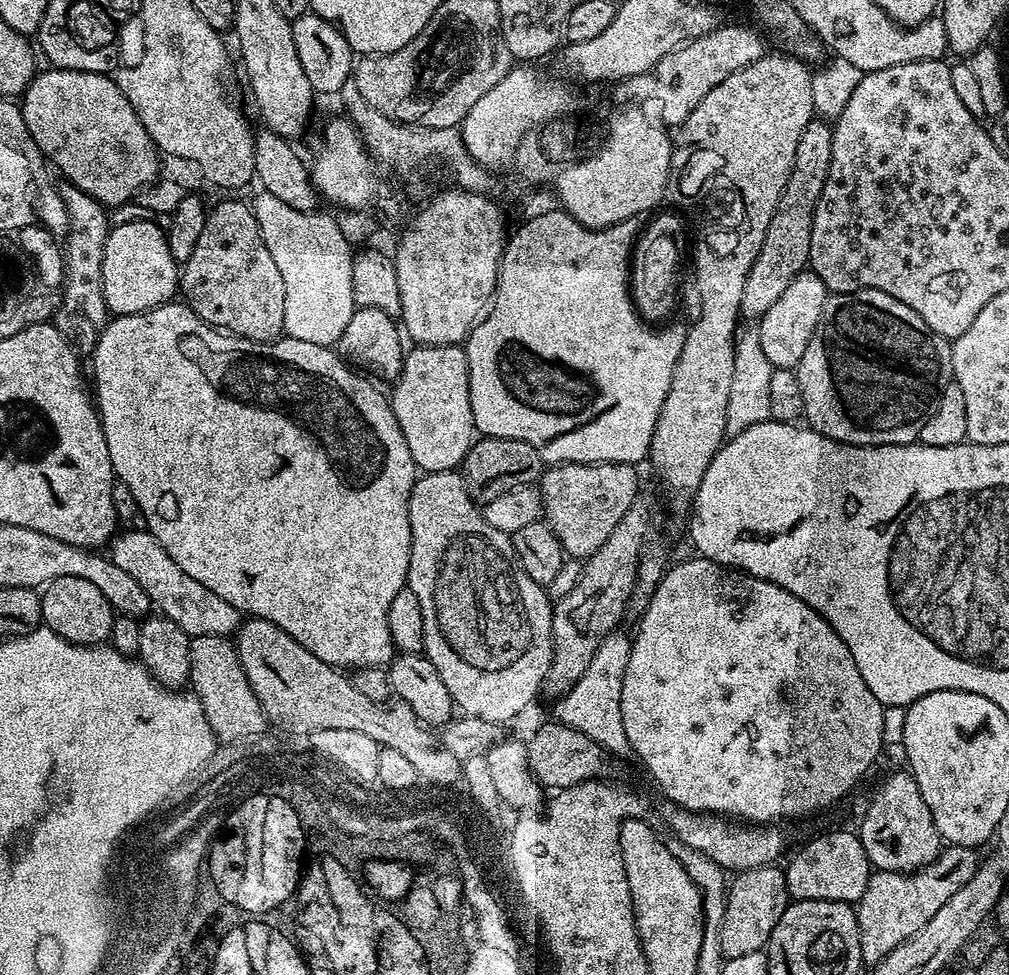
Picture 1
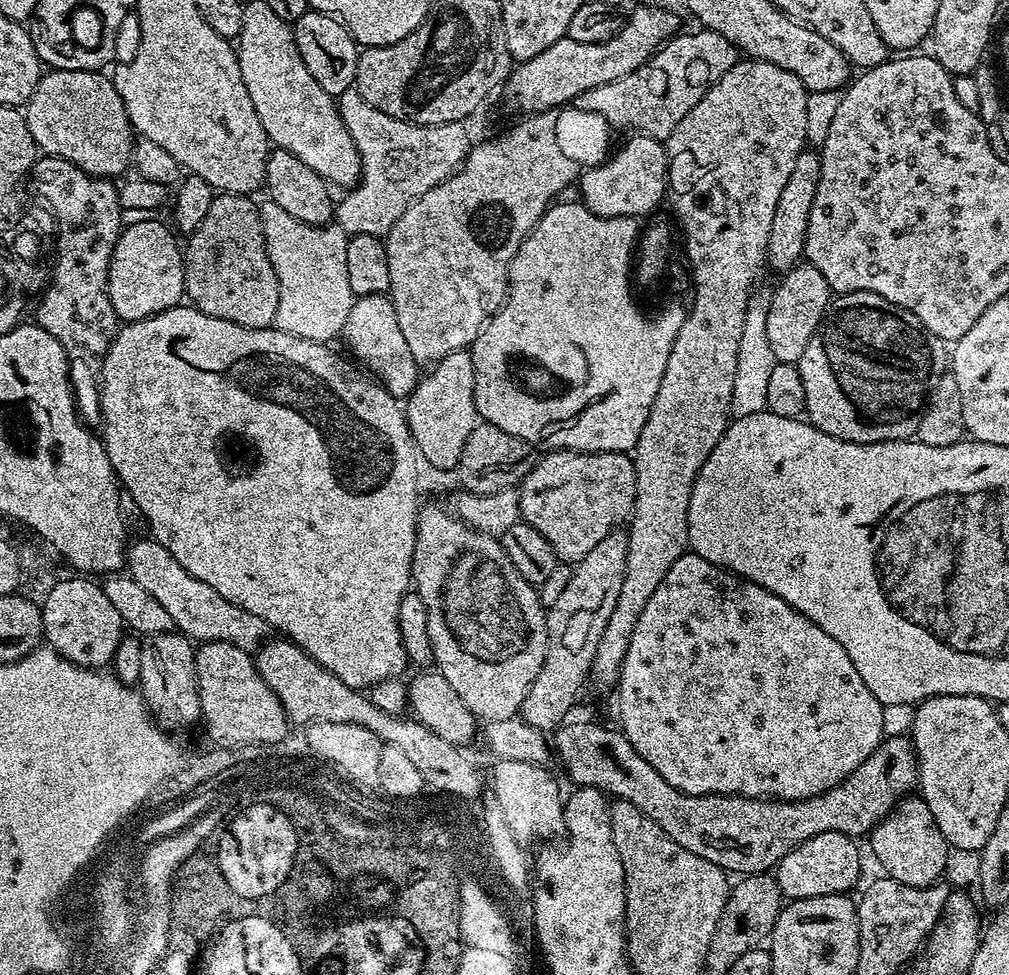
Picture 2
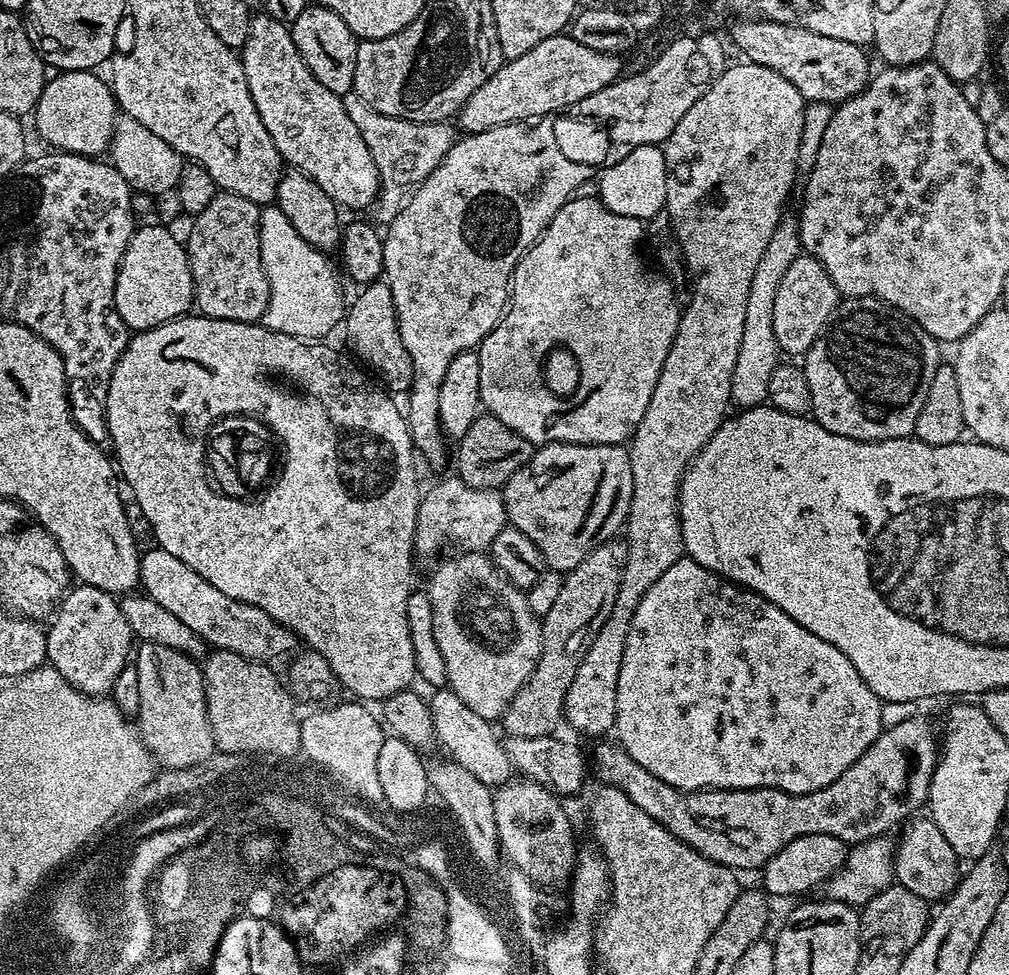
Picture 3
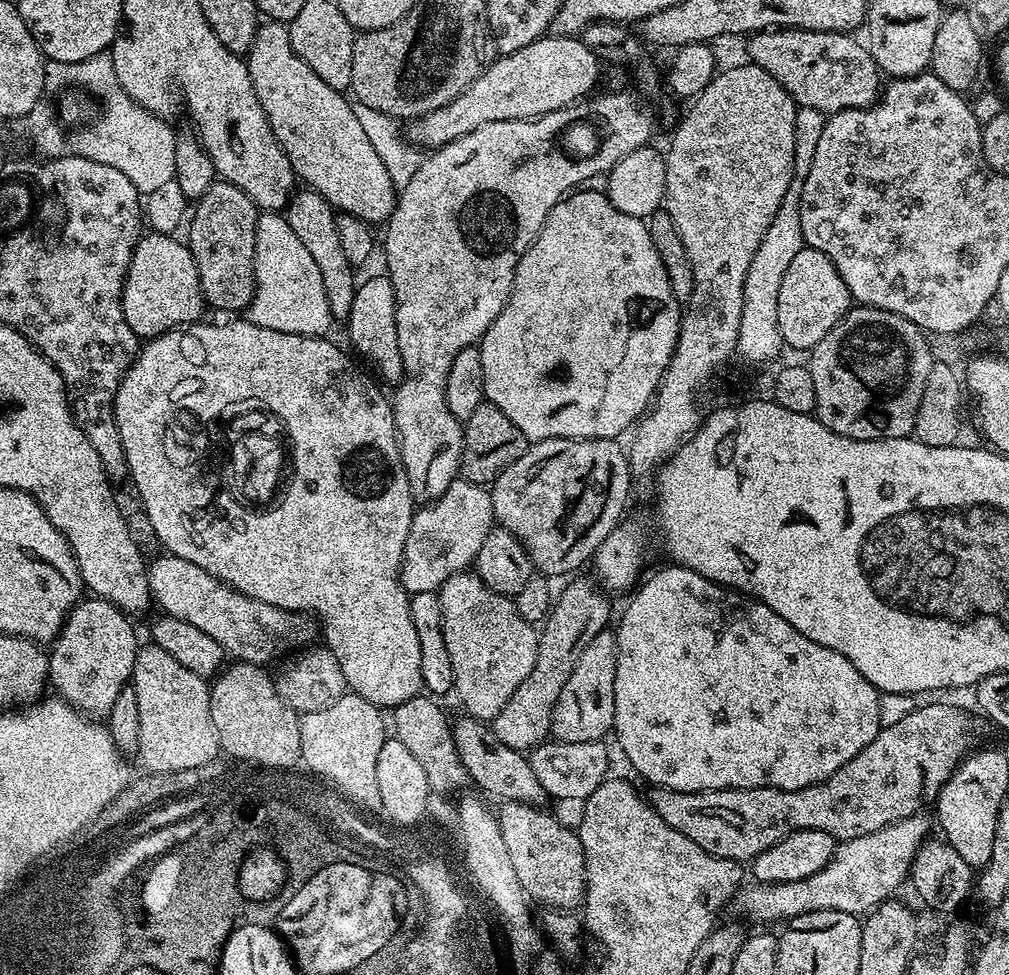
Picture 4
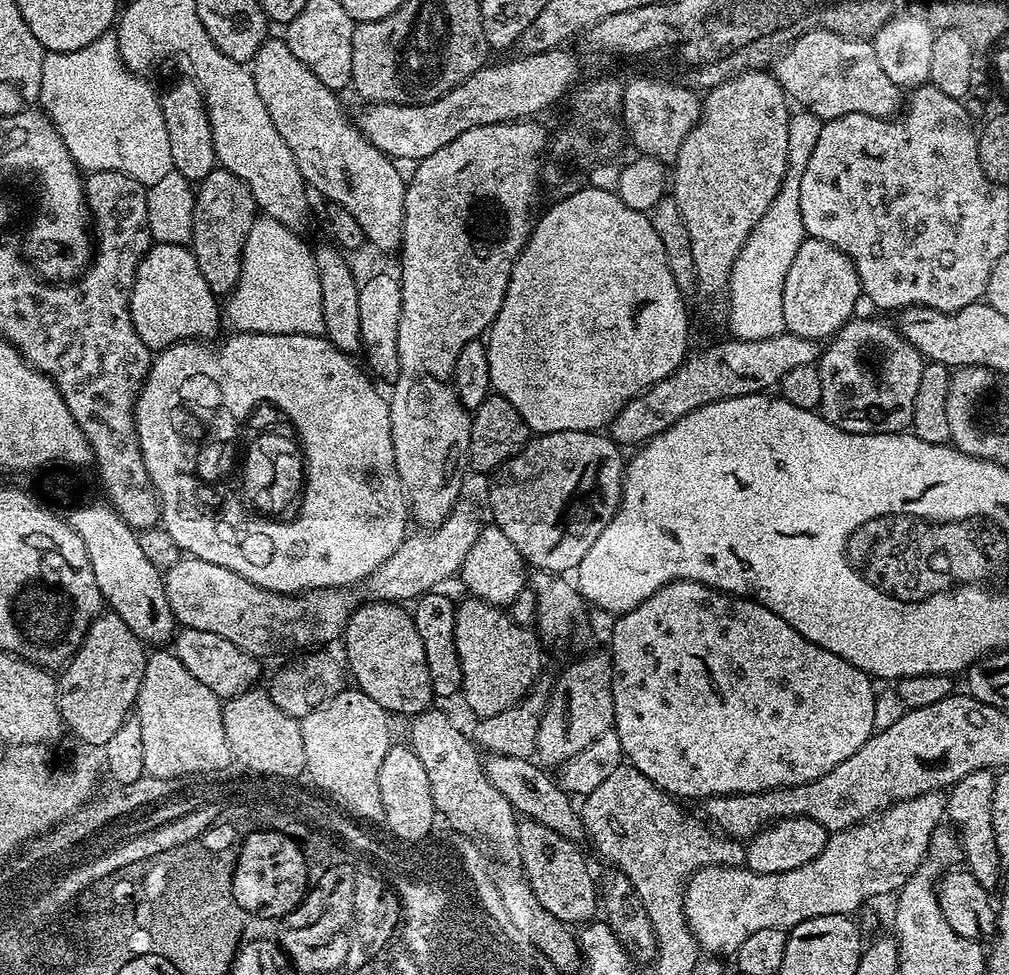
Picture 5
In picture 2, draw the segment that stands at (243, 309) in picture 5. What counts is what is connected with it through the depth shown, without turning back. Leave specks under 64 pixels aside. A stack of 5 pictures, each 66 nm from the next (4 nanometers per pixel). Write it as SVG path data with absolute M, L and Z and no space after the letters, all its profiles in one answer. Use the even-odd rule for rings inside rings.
M265 199L259 205L260 221L264 223L264 241L268 251L268 261L274 266L274 274L278 274L278 314L275 327L281 328L286 334L294 334L298 338L332 342L339 337L346 326L350 308L354 301L350 290L350 278L346 274L346 246L349 235L335 222L323 226L307 224L291 214L286 214L282 206L273 200Z

